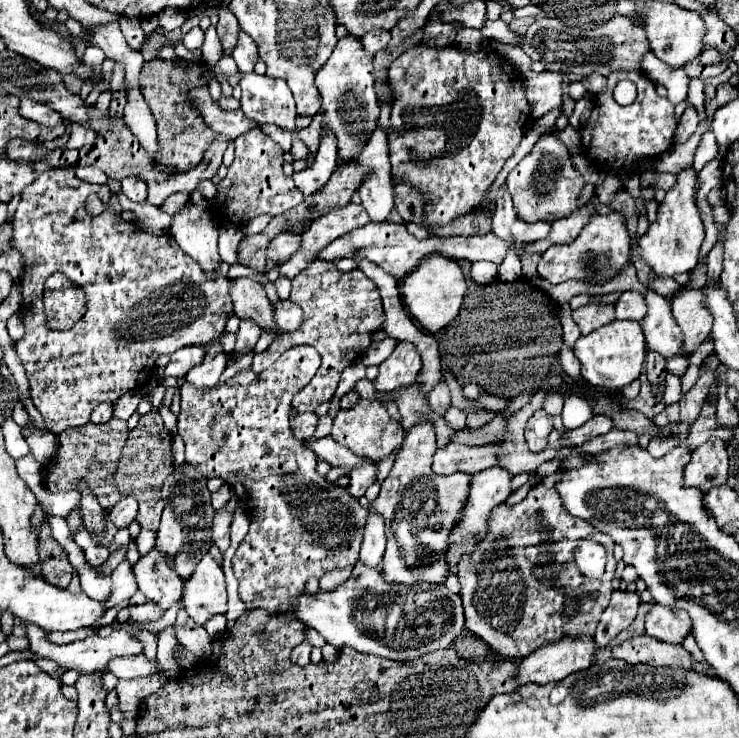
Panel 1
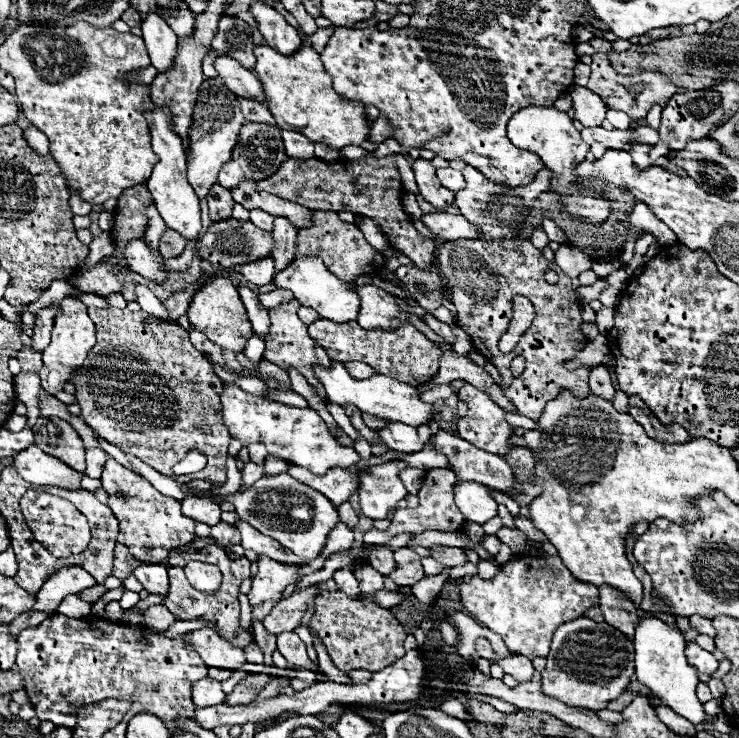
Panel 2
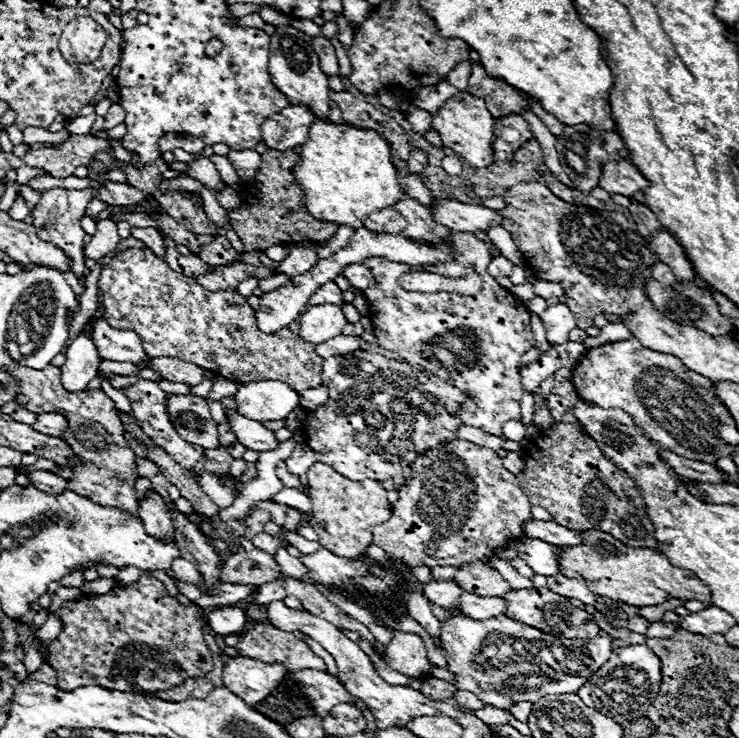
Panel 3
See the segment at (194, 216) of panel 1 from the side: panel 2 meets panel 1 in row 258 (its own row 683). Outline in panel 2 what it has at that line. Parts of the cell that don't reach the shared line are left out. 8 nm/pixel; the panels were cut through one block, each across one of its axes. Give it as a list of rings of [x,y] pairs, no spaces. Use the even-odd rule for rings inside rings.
[[[204,678],[204,680],[194,682],[194,686],[192,686],[192,700],[194,700],[196,708],[208,708],[208,706],[222,704],[224,698],[226,698],[226,694],[222,692],[222,686],[218,680]]]

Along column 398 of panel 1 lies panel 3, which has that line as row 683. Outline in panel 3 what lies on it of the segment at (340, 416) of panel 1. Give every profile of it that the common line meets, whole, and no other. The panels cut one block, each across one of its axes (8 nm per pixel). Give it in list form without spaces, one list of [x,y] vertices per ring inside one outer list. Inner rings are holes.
[[[424,676],[422,678],[422,690],[424,696],[428,696],[428,700],[446,700],[452,698],[456,688],[444,680],[438,680],[434,676]]]

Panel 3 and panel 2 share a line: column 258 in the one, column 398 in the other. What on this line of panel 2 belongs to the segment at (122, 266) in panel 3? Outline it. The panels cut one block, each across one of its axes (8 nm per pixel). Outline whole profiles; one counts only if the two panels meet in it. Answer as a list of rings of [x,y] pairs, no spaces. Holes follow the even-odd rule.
[[[316,320],[314,324],[308,326],[308,334],[316,344],[320,344],[330,360],[360,360],[368,364],[376,374],[390,376],[394,380],[402,380],[404,384],[420,386],[428,380],[434,378],[438,372],[438,360],[440,360],[440,348],[430,342],[422,332],[418,332],[412,324],[406,324],[394,332],[384,332],[384,330],[362,330],[356,322],[350,324],[334,324],[330,320]]]

